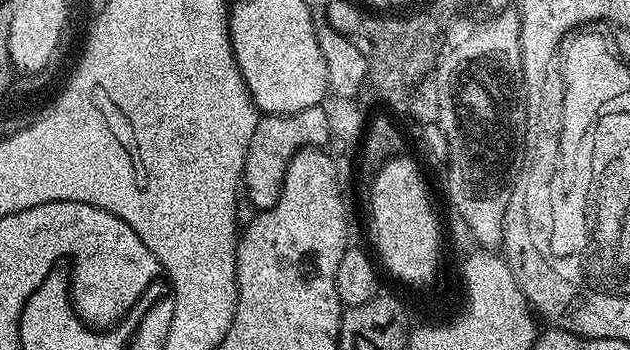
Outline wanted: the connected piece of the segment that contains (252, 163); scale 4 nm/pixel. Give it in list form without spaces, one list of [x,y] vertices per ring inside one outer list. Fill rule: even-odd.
[[[323,107],[307,108],[289,116],[261,115],[258,126],[254,130],[254,138],[250,138],[244,163],[242,184],[250,202],[254,202],[257,210],[274,206],[274,202],[278,202],[284,189],[286,170],[293,158],[303,148],[320,148],[328,143],[327,114]]]

